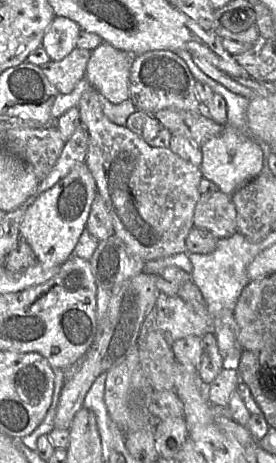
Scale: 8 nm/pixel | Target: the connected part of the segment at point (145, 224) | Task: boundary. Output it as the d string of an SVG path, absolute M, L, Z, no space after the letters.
M94 88L83 92L79 101L80 121L88 134L86 164L92 173L98 194L103 198L111 215L115 234L132 254L144 262L186 252L186 238L193 226L193 215L201 194L200 168L183 160L169 148L149 146L126 126L111 122L103 113L99 92Z

